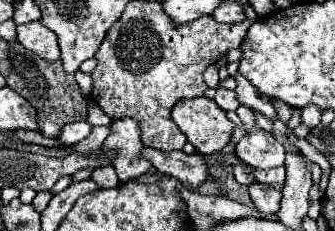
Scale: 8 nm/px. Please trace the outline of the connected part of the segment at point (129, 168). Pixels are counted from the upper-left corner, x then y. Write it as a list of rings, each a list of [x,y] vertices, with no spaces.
[[[120,118],[112,122],[110,134],[102,144],[102,152],[114,154],[112,166],[116,168],[116,174],[120,182],[134,180],[150,170],[150,160],[142,158],[142,140],[140,140],[140,128],[138,122],[132,118]]]

